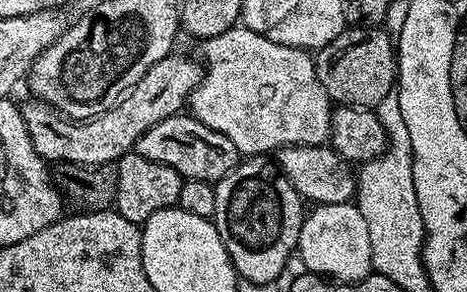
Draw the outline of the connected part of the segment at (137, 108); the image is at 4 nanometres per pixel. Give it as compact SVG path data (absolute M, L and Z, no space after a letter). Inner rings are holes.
M170 54L155 62L151 70L139 78L139 82L121 97L114 108L92 116L89 120L70 120L68 116L56 112L47 102L29 98L26 104L20 105L20 109L27 134L31 134L31 142L37 153L46 162L88 165L113 164L120 156L127 155L134 142L147 134L155 122L163 122L163 118L178 115L188 105L190 94L201 85L202 65L189 56L177 55Z

